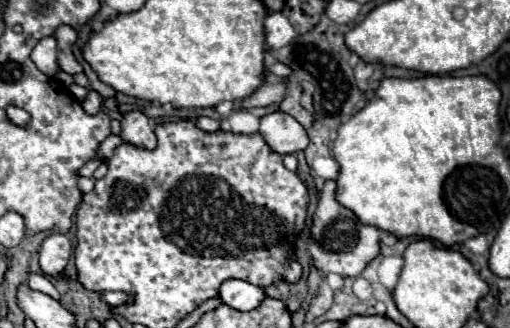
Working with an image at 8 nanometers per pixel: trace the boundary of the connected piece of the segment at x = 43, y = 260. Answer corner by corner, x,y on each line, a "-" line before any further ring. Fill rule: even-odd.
52,233
40,247
40,269
46,275
62,275
68,257
72,253
72,243
68,241
66,235

